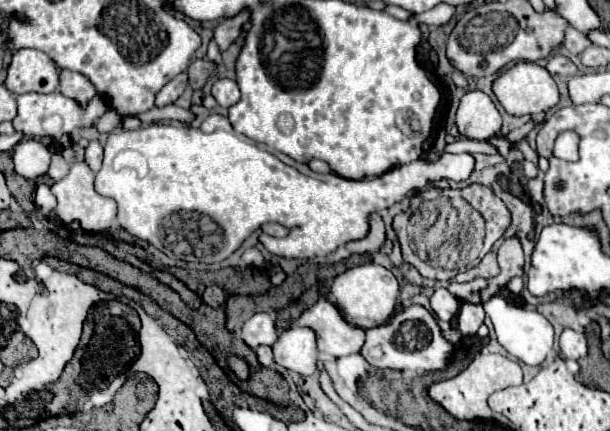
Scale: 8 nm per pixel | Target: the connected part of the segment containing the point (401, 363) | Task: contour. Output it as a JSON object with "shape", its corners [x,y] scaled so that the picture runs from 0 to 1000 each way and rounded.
{"shape":[[[675,708],[656,726],[649,726],[639,749],[603,763],[600,791],[593,805],[593,828],[620,852],[620,856],[695,856],[695,861],[718,861],[734,847],[741,800],[725,782],[715,740],[689,708]]]}

